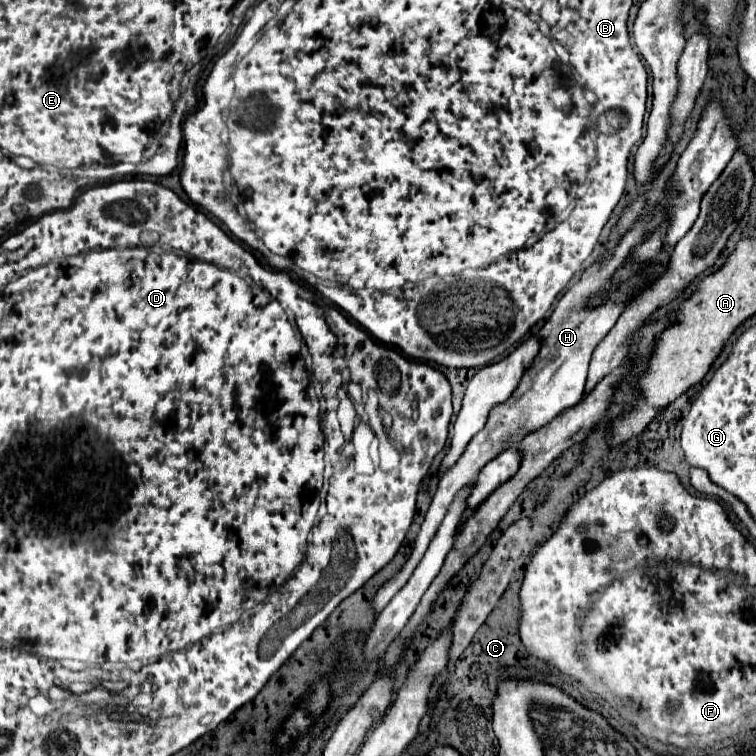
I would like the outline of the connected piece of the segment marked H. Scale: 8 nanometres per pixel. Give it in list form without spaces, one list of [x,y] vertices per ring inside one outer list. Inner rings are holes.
[[[659,212],[647,214],[643,218],[643,222],[637,224],[635,230],[629,230],[617,242],[617,246],[611,250],[611,258],[607,262],[603,262],[603,266],[599,266],[599,262],[591,264],[583,272],[583,278],[575,286],[571,286],[563,294],[563,298],[557,302],[549,322],[539,330],[539,336],[543,338],[543,346],[539,350],[539,356],[535,358],[533,366],[525,372],[519,388],[513,392],[513,396],[505,404],[499,404],[491,410],[485,428],[479,434],[475,434],[475,438],[469,442],[469,446],[467,446],[465,454],[459,458],[459,462],[439,480],[439,488],[433,496],[433,502],[431,502],[427,516],[421,524],[421,530],[413,542],[411,556],[407,558],[405,566],[395,574],[395,578],[391,578],[391,582],[385,582],[383,590],[379,590],[379,594],[375,594],[375,616],[379,616],[383,606],[387,606],[387,602],[407,584],[407,578],[411,578],[415,566],[419,564],[419,558],[423,558],[431,538],[435,536],[435,530],[439,528],[439,522],[443,522],[443,518],[447,514],[447,506],[451,506],[451,502],[455,500],[455,494],[459,494],[459,490],[463,490],[463,486],[467,486],[467,482],[471,482],[471,478],[475,478],[487,462],[491,462],[499,452],[503,452],[503,442],[507,442],[507,438],[515,438],[515,442],[511,442],[511,446],[507,446],[507,448],[515,448],[519,444],[519,438],[523,438],[523,434],[527,434],[527,430],[537,430],[539,426],[547,426],[547,422],[551,422],[551,418],[555,418],[555,414],[563,412],[567,406],[575,406],[575,402],[581,400],[591,354],[593,354],[595,346],[603,340],[603,336],[615,326],[621,312],[625,310],[623,300],[633,290],[633,286],[641,282],[641,272],[635,278],[631,278],[627,284],[623,284],[613,294],[613,298],[607,304],[599,306],[597,310],[593,310],[593,312],[583,310],[583,304],[587,298],[603,292],[603,288],[607,286],[607,280],[627,260],[629,250],[635,244],[639,244],[645,238],[647,230],[655,228],[661,222],[661,218],[663,218],[663,214],[659,214]]]

